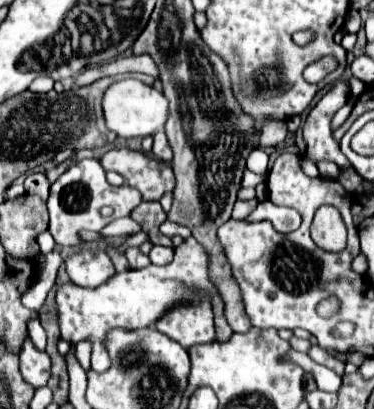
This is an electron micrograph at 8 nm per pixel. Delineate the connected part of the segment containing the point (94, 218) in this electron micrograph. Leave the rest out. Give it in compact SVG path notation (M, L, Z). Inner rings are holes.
M81 159L79 163L71 165L53 185L51 185L51 195L47 199L47 209L49 209L49 231L55 237L57 245L61 247L77 247L81 245L77 233L81 229L87 231L101 231L107 223L113 219L129 215L139 203L141 203L141 193L129 185L123 187L113 187L105 179L105 171L97 159ZM103 205L113 207L111 217L101 217L99 209Z

